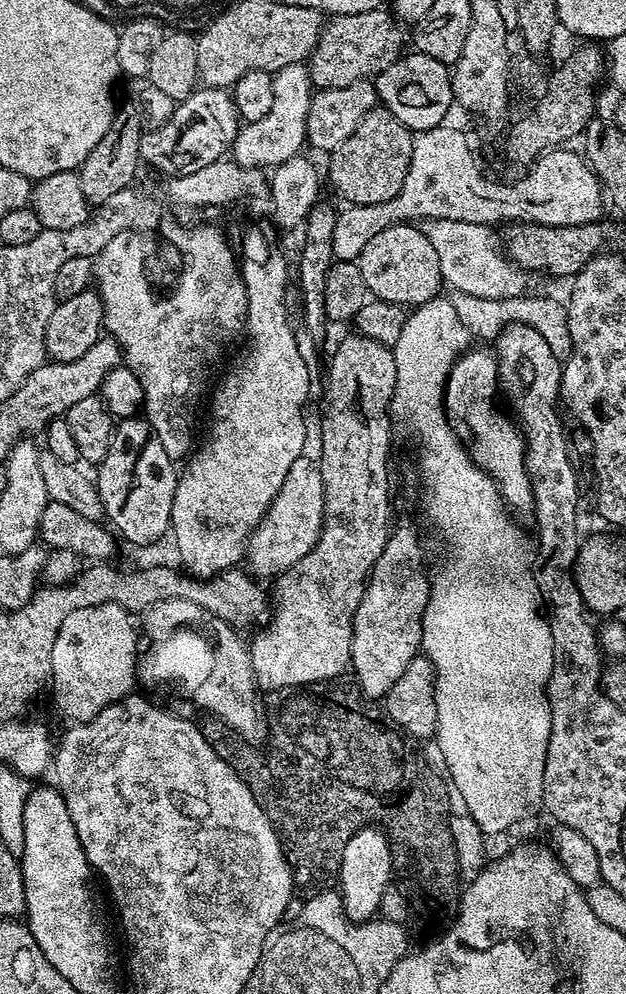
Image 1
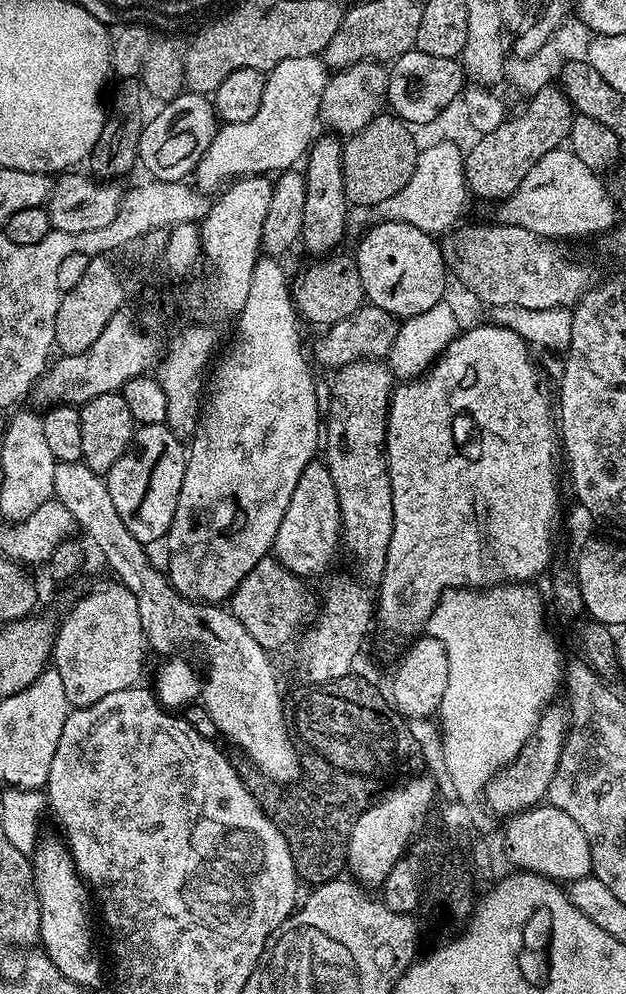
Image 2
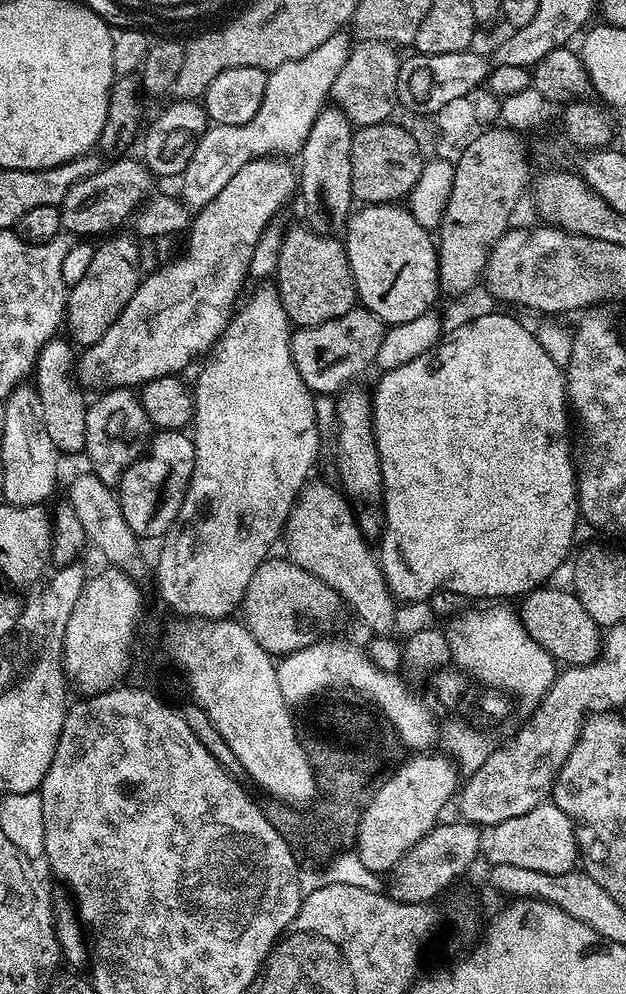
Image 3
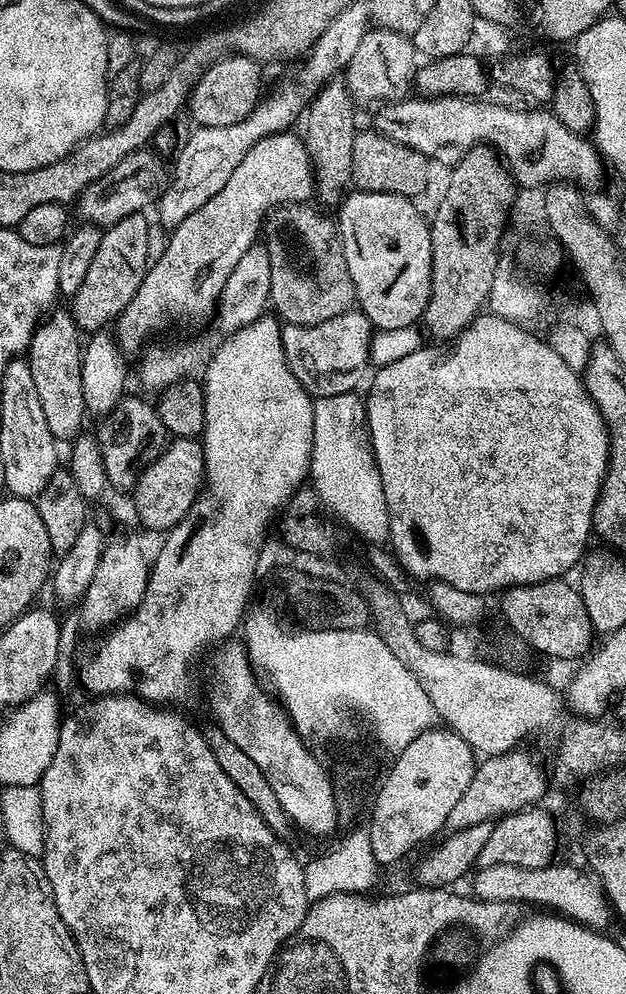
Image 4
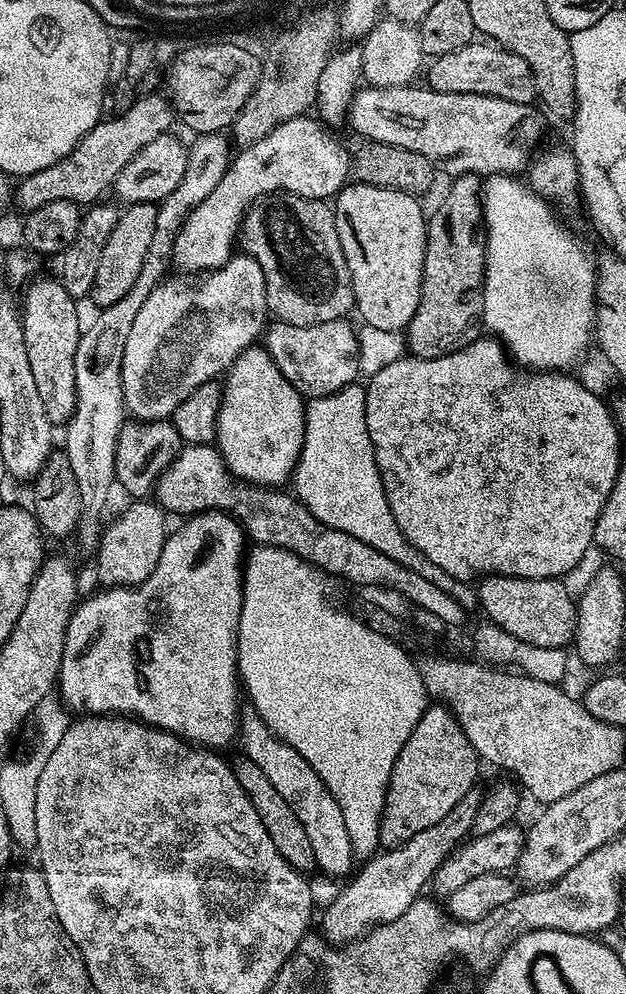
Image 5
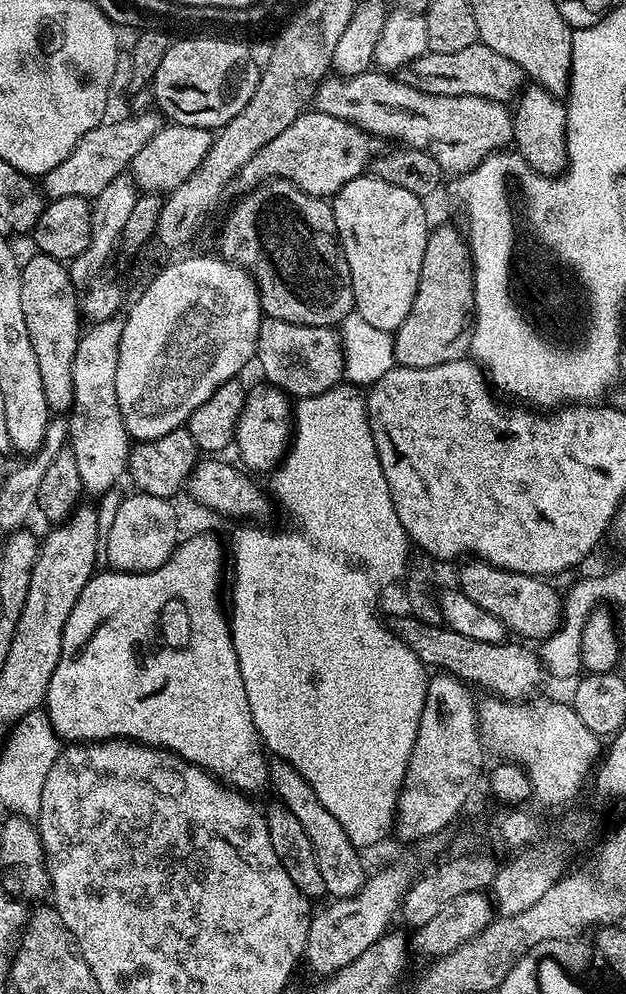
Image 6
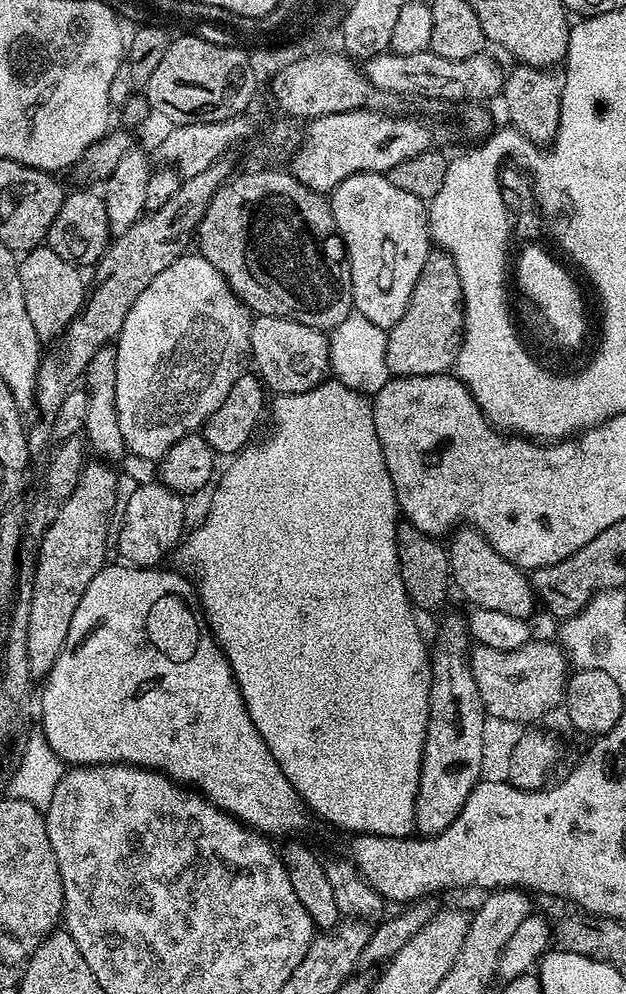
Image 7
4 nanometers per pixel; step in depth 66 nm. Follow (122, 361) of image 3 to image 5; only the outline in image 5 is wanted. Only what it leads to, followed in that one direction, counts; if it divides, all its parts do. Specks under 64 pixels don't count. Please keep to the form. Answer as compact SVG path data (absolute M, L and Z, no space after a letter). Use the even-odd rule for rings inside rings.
M305 114L295 116L270 130L266 138L258 138L258 142L245 144L239 149L240 153L231 157L228 168L222 174L222 182L210 190L210 194L198 206L184 217L184 225L176 234L174 242L174 254L172 263L181 273L203 274L221 268L227 260L232 259L234 249L238 244L240 234L240 223L244 221L244 215L249 208L266 196L273 194L287 194L290 196L301 196L311 200L327 201L335 197L336 193L349 183L350 173L354 168L354 160L346 149L340 145L340 140L319 119Z

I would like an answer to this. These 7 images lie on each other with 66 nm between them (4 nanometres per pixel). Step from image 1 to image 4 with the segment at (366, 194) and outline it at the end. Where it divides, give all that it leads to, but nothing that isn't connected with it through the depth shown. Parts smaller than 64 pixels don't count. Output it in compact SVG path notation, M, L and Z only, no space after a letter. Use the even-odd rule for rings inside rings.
M375 130L357 131L354 138L351 183L359 191L417 198L428 188L428 167L428 157L418 150L402 146L402 142L394 142Z

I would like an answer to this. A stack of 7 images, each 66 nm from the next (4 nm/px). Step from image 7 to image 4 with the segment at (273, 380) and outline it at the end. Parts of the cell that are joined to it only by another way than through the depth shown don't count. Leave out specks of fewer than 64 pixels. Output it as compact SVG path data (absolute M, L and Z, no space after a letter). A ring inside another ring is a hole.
M349 310L338 314L338 318L326 318L326 322L317 324L284 324L280 329L282 334L282 350L284 361L290 366L294 378L313 398L333 396L334 394L346 394L357 386L352 375L369 367L370 342L374 335L372 323L366 318L366 314L359 310Z

